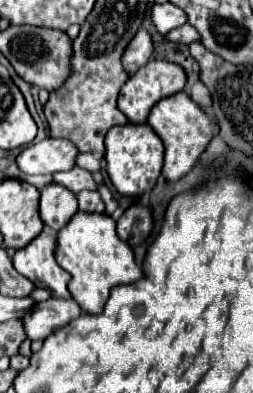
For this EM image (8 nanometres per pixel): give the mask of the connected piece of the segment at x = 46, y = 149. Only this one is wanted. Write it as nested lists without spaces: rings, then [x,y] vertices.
[[[46,138],[38,144],[26,146],[16,158],[18,168],[24,174],[54,174],[62,170],[72,170],[78,156],[76,144],[64,138]]]

